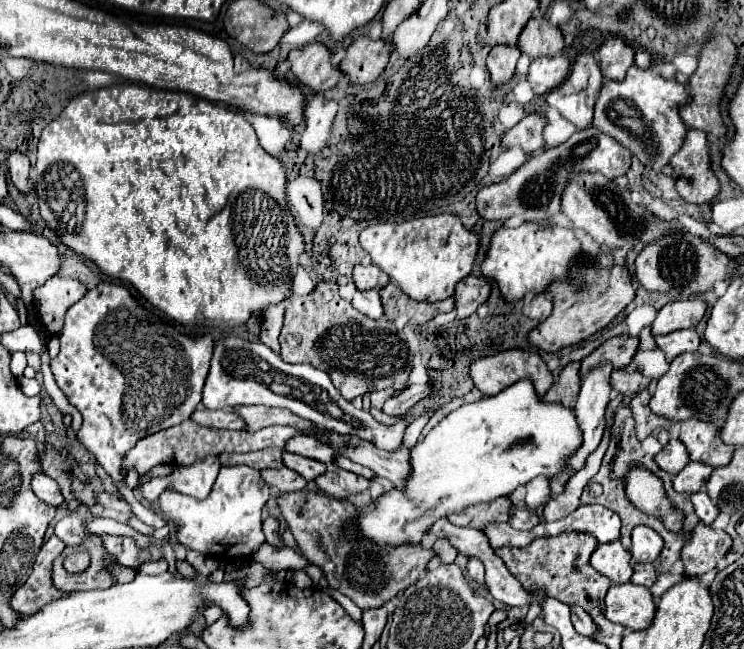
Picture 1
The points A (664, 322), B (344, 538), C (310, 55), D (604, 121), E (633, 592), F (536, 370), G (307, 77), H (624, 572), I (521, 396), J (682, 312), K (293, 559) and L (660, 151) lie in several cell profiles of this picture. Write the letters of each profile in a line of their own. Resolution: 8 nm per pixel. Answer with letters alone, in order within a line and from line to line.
A J
B
C G
D L
E
F
H
I
K

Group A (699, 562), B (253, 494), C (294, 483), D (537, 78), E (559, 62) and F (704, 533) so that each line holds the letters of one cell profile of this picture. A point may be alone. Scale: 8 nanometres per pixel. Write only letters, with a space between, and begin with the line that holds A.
A F
B
C
D E

